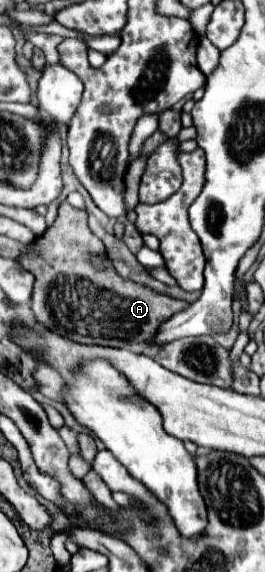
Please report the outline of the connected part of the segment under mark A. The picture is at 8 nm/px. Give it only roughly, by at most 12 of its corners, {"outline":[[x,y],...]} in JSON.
{"outline":[[63,201],[19,263],[37,325],[81,345],[145,343],[189,305],[119,277]]}

